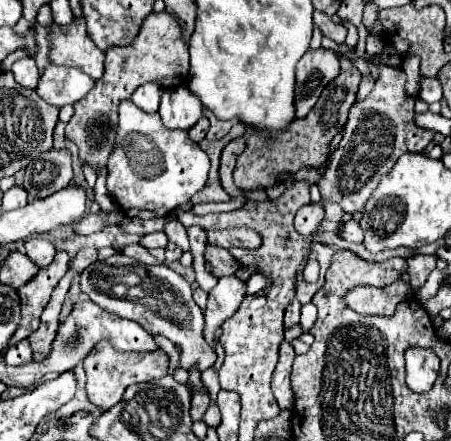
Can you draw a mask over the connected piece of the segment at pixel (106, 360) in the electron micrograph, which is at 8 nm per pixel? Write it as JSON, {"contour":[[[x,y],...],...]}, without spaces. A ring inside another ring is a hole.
{"contour":[[[98,342],[92,348],[92,352],[84,358],[84,370],[86,370],[86,396],[88,396],[88,400],[94,406],[98,406],[100,410],[108,410],[122,400],[122,394],[130,384],[150,382],[154,378],[166,376],[168,374],[168,356],[164,352],[122,354],[122,352],[114,352],[114,348],[110,348],[110,344]]]}

